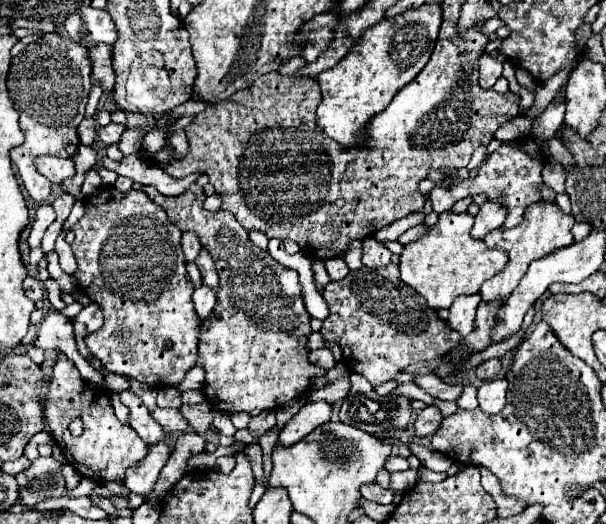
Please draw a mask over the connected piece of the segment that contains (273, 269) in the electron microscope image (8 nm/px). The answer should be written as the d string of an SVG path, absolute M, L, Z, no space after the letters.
M192 184L176 198L162 196L156 188L142 190L160 204L180 230L198 234L200 244L214 256L220 276L218 300L214 310L200 324L198 366L206 370L204 398L220 412L246 412L258 416L262 410L274 410L310 388L310 380L323 377L327 384L349 376L343 361L324 372L308 360L310 314L302 300L298 272L278 264L268 250L254 246L238 220L230 212L208 212L202 208L202 186Z

